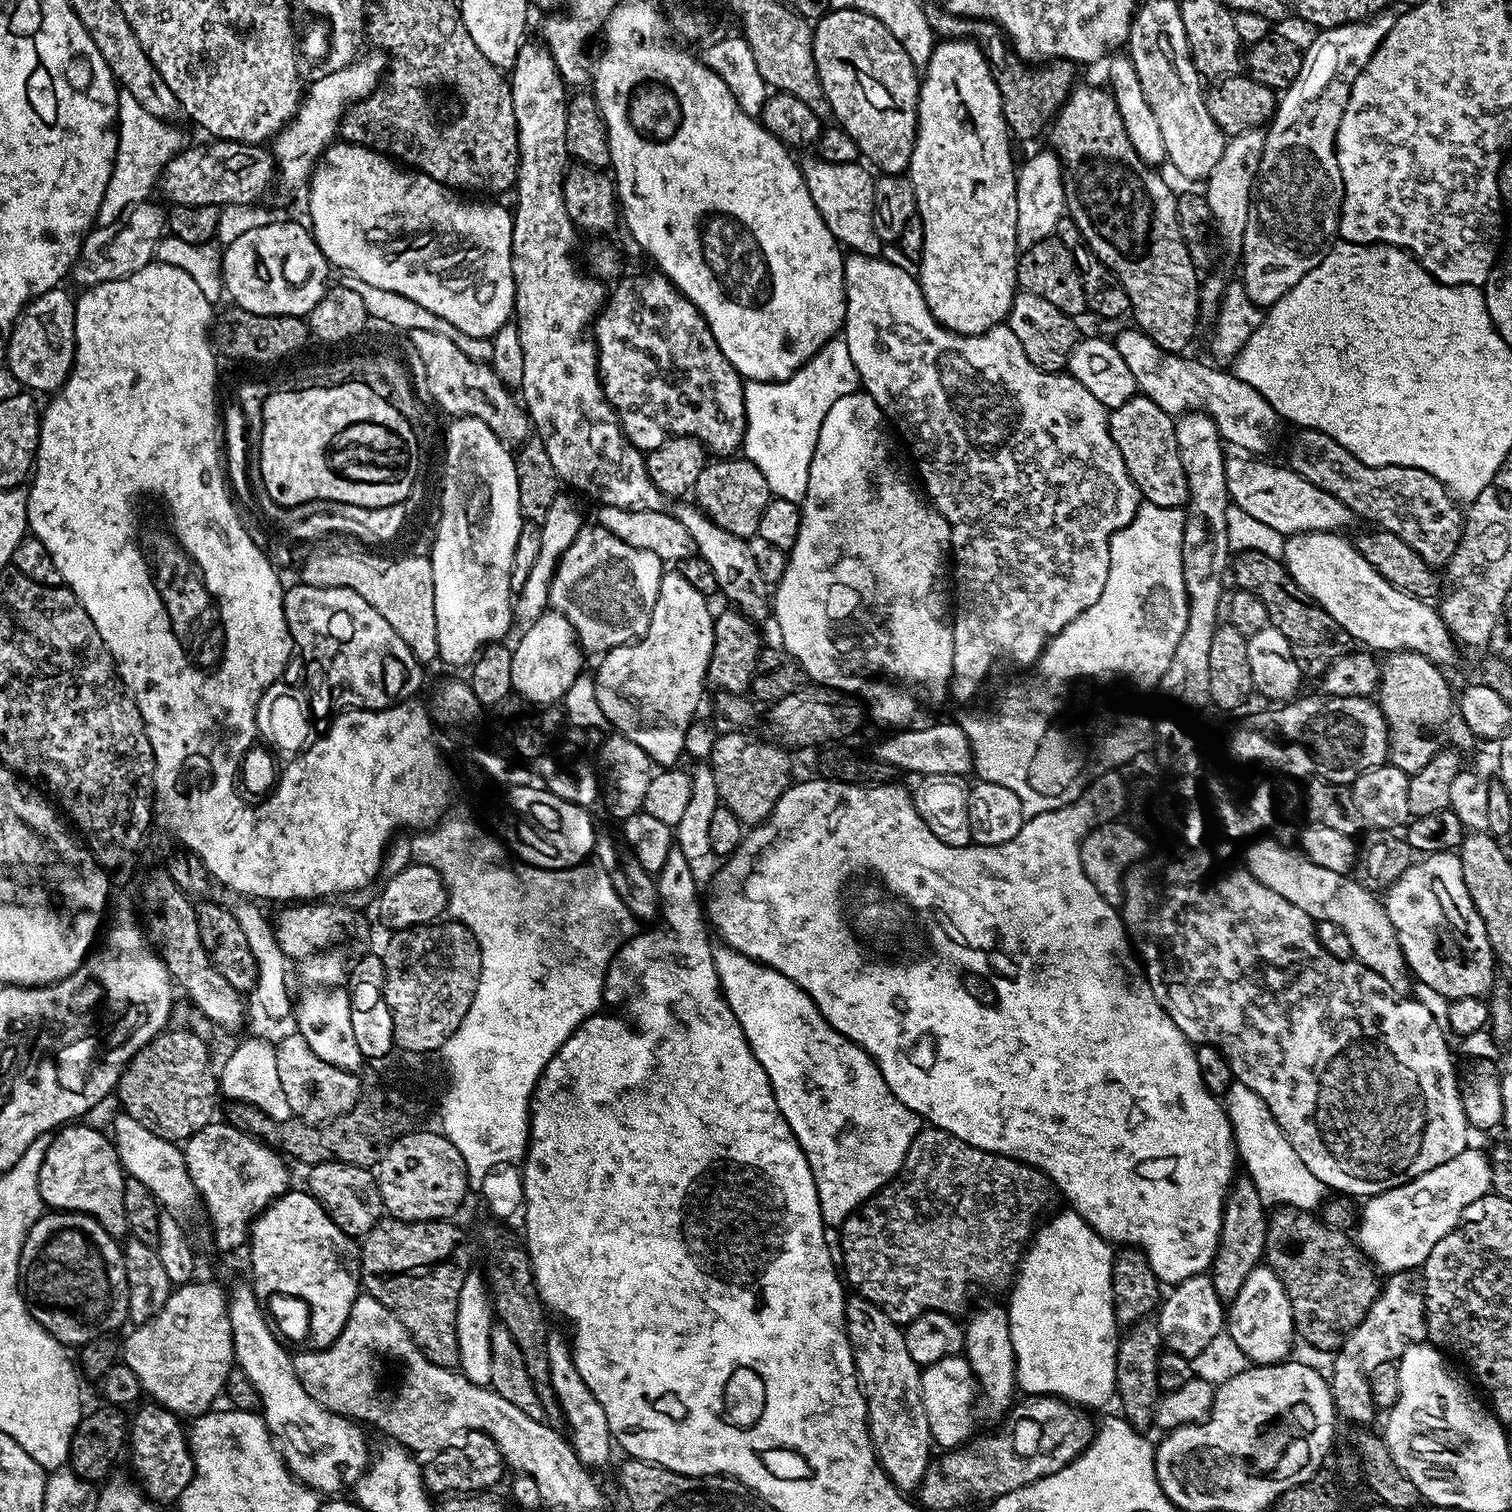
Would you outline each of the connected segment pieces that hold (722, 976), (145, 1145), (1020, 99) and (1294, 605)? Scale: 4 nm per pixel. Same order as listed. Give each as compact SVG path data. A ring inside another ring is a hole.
M727 946L717 947L714 955L720 989L724 991L726 1002L742 1026L742 1034L746 1034L754 1058L762 1062L762 1070L766 1070L770 1078L779 1112L786 1118L806 1154L807 1164L814 1174L825 1225L838 1228L852 1211L879 1192L900 1171L922 1121L894 1097L866 1050L838 1034L838 1030L822 1018L810 994L790 982L786 974L767 968Z
M127 1114L117 1115L110 1128L111 1131L116 1131L116 1153L120 1155L120 1167L128 1176L138 1178L138 1182L149 1188L156 1195L157 1201L173 1213L180 1214L183 1208L191 1206L192 1200L194 1204L197 1199L196 1188L186 1170L183 1151L173 1141L158 1138L158 1134L146 1130L142 1122Z
M943 6L927 9L928 21L933 33L937 37L946 40L971 40L979 48L988 60L992 68L992 77L998 86L998 94L1002 98L1002 110L1004 111L1004 121L1008 123L1009 133L1020 140L1032 140L1040 131L1045 131L1046 125L1059 113L1060 107L1068 101L1068 96L1072 93L1076 81L1077 65L1070 60L1053 60L1033 66L1029 61L1023 60L1012 50L1012 45L1004 31L993 22L993 20L978 20L971 16L956 16L953 12L947 12Z
M1236 552L1230 568L1231 579L1236 579L1235 587L1241 592L1253 592L1262 598L1266 610L1270 610L1272 627L1282 632L1293 651L1294 661L1305 677L1320 678L1338 656L1344 655L1350 640L1337 628L1334 618L1317 605L1306 590L1291 577L1284 564L1275 556L1261 552Z

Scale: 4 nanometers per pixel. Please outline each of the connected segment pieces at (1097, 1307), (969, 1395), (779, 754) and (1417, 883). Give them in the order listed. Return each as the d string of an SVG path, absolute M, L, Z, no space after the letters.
M1064 1212L1062 1216L1049 1215L1048 1222L1037 1227L1015 1273L1012 1297L1006 1301L1010 1342L1016 1355L1016 1387L1030 1396L1058 1396L1069 1404L1093 1410L1112 1400L1116 1390L1118 1325L1112 1305L1114 1248L1078 1213Z
M959 1355L942 1358L942 1362L923 1365L920 1374L920 1393L933 1445L940 1450L961 1447L973 1435L972 1403L977 1403L978 1400L976 1377L972 1375L968 1361L963 1355Z
M728 730L712 744L710 763L714 774L714 786L718 786L720 803L728 808L745 826L763 825L772 815L774 806L790 787L788 775L792 772L792 760L779 743L767 744L752 736L743 736L743 731Z
M1439 852L1417 859L1404 871L1402 878L1388 888L1382 903L1386 914L1394 922L1400 949L1404 951L1404 960L1411 975L1419 983L1430 986L1430 990L1438 990L1438 994L1451 1002L1448 1005L1451 1031L1456 1032L1457 1037L1481 1031L1489 1023L1488 1001L1484 997L1489 995L1498 975L1498 961L1492 953L1486 926L1466 890L1459 855L1456 852Z

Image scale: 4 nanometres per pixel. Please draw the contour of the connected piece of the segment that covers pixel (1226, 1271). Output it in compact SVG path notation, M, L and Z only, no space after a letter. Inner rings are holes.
M1247 1174L1237 1175L1228 1189L1228 1197L1224 1199L1222 1230L1210 1269L1214 1294L1218 1294L1220 1300L1231 1302L1237 1298L1250 1272L1262 1264L1268 1217L1269 1213L1262 1198L1258 1198L1258 1190L1252 1179Z

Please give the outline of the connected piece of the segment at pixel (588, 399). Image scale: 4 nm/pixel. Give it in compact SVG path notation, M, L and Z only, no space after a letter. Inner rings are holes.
M524 42L514 50L514 62L512 63L510 79L512 81L512 97L514 98L516 151L518 153L518 163L514 177L514 189L516 188L516 212L514 208L514 307L518 310L518 334L522 338L523 373L520 389L524 395L524 407L528 413L528 419L535 435L546 446L546 454L550 454L550 462L553 464L554 470L560 475L561 481L567 487L569 484L570 487L577 488L577 490L572 489L577 493L585 492L590 499L597 500L595 503L600 506L609 504L615 508L633 508L634 510L649 508L659 512L662 508L662 504L660 504L662 503L662 497L658 486L654 486L654 482L650 482L648 477L648 468L644 465L645 453L634 447L624 437L624 432L620 429L620 422L616 418L616 411L608 405L608 399L604 397L604 387L600 385L600 365L596 363L595 339L589 333L588 336L584 333L587 328L589 331L590 325L600 315L600 310L606 303L606 288L604 292L603 286L600 285L603 283L595 275L589 274L587 271L584 273L576 265L578 229L572 223L570 214L566 214L566 206L564 205L564 177L570 164L568 147L566 146L566 114L568 113L570 96L569 93L564 93L565 77L556 64L555 56L543 43L527 44L527 42Z

